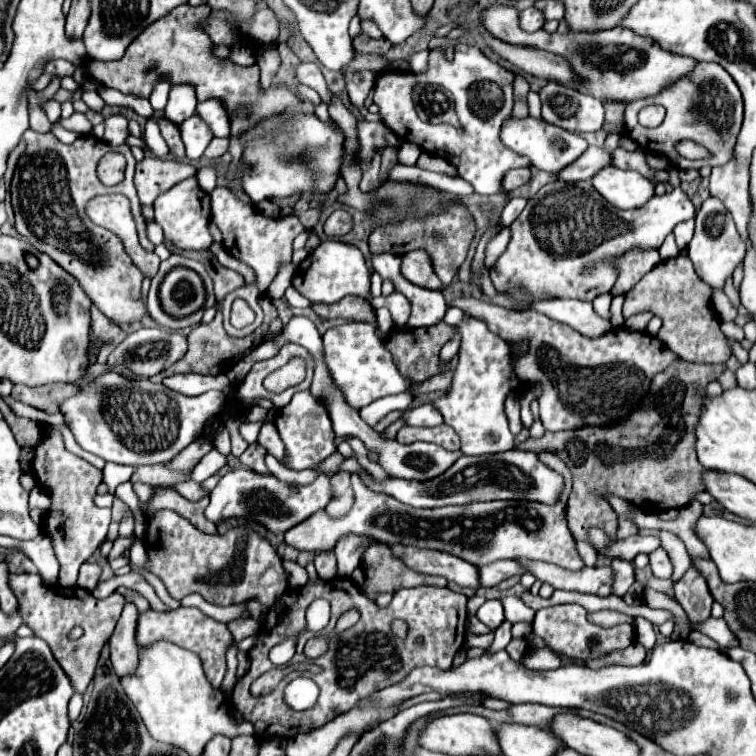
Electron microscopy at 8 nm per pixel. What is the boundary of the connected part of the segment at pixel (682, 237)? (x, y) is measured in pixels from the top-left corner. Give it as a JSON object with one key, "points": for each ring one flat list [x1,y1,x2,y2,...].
{"points":[[694,219,684,221,684,223,678,223,674,227,674,237,676,237,676,243,678,243,680,249,686,249,686,245,692,239,692,233,694,233]]}

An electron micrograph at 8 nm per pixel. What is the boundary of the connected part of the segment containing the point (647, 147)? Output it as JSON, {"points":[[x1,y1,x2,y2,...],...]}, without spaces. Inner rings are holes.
{"points":[[704,61,704,63,696,63,692,73,664,87,658,95,630,101,624,109,624,129,628,137,634,139,644,151,656,151,656,153,666,155,676,169,700,169,704,165,716,167,716,165,724,165,730,161,732,147,736,143,736,135,742,125,742,109,744,109,742,95,740,95,736,81,730,77,730,73,726,73,724,67,718,63],[646,105,662,105,666,109,664,121,654,129,642,127,638,123,638,111],[682,139,692,139,698,145,706,147,710,157,698,159,698,161,688,161,680,157,674,145]]}

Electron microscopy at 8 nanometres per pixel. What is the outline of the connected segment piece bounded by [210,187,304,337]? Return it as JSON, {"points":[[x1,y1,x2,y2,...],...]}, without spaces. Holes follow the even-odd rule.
{"points":[[216,187,210,193,210,204,211,221,222,231,222,243,224,243,224,247,228,247,230,253,238,261,242,261,244,265,248,265,256,273,256,277,254,277,252,283,244,283,240,289,234,289,222,301,216,303,222,309,222,315,226,319,226,323,224,323,226,333,232,335,232,337,238,337,238,335,246,337,246,335,250,335,262,323,262,309,258,307,258,299,266,293,268,285,276,277,280,263,290,263,292,261,292,241,294,241,294,237,298,233,304,231,304,227,302,227,302,223,296,217,276,217,276,219,274,217,266,217,258,207,242,203,240,199,236,199,224,187],[236,297,242,297,252,307,252,311,256,313,254,323,248,325,248,327,244,327,244,329,234,329,230,325,230,305,232,305,232,301]]}

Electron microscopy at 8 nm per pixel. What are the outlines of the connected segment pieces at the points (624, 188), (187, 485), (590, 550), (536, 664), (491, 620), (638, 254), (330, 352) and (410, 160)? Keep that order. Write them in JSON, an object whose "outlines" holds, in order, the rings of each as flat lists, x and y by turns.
{"outlines":[[[614,165,600,169,590,183,608,203,618,209,642,207,642,203,654,195,654,185,638,171,624,171]],[[184,481,184,483,170,483,170,485,160,485,160,487,170,487,174,491,178,491,182,497,186,497,188,501,198,501,202,499,204,495,208,495,200,483,194,483,194,481]],[[576,541,576,549,586,566,595,566,598,553,590,544,583,541]],[[544,647,544,649,538,649,538,651,530,651,524,657,522,665,536,669,536,671,546,671,546,669,558,669,562,665,562,659,556,653,552,653,548,647]],[[498,599,486,601,486,603,478,609,476,617,478,617,482,623,486,623,488,627,496,629,496,627,504,621,504,609,502,609,502,603,500,603]],[[632,251,626,253,616,267,620,269,620,277,616,285,612,287,612,295,624,295,628,293,648,271,652,271,660,263,658,251]],[[344,323,338,327,330,327,322,335,322,343,324,363,330,371,330,377,352,409,360,411,380,397,396,395,410,389,410,381,406,381,400,375,398,367,394,367,392,355,386,351,386,347,382,347,376,329,370,323]],[[402,143,400,145,400,153,398,153,398,159,400,159,400,163,404,163,404,165,416,165,416,159,418,159,418,155,422,153,422,149,416,145,416,143]]]}

